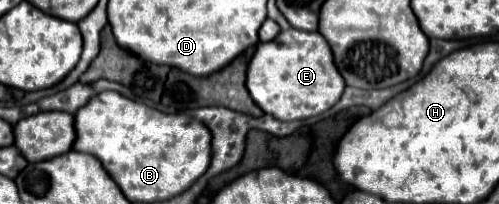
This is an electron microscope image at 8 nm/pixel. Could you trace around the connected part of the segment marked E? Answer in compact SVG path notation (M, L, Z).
M287 29L273 41L257 45L247 71L247 89L265 113L279 121L295 121L331 109L343 95L345 81L337 71L331 47L321 33Z

